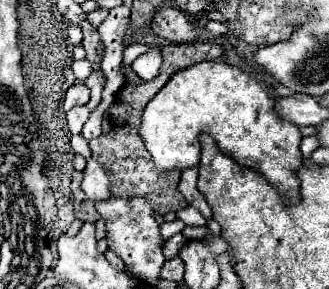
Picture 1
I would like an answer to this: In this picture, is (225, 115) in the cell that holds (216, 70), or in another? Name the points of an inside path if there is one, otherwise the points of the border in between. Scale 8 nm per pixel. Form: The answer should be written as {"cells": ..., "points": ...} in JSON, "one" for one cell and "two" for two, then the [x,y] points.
{"cells":"one","points":[[216,104]]}

